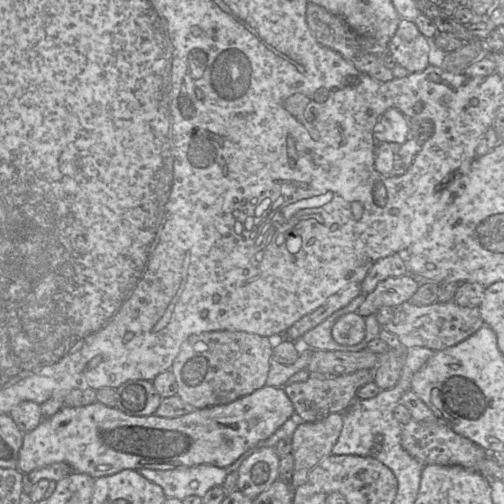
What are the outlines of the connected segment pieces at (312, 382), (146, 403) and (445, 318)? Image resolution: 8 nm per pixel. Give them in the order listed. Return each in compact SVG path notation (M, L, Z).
M362 369L348 375L337 377L310 376L304 382L286 384L283 388L291 400L295 412L304 422L315 422L332 413L343 413L356 399L356 392L365 384L372 382L374 369Z
M129 380L116 389L116 407L133 416L153 415L162 398L150 380Z
M454 301L435 302L425 306L404 302L394 307L392 320L382 329L395 334L402 349L424 347L433 351L441 351L464 341L483 325L484 321L479 307L463 307Z

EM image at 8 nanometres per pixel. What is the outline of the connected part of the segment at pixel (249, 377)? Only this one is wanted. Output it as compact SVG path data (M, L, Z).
M229 330L189 336L171 367L177 382L177 395L184 402L201 409L228 404L253 393L266 385L274 342L278 339Z

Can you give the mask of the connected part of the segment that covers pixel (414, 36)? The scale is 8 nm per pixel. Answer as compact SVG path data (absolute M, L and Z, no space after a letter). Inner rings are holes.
M402 18L388 43L388 51L398 65L410 73L421 72L433 62L433 47L414 21Z

